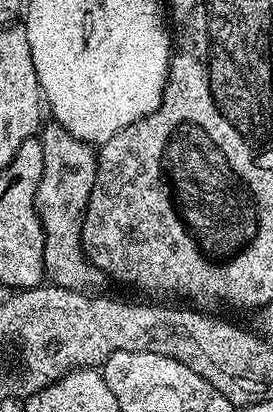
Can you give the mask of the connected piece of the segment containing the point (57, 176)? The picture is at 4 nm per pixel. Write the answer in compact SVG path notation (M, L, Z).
M52 121L43 128L39 141L44 147L42 181L36 194L36 211L44 230L44 273L49 284L87 292L102 279L84 250L84 211L96 184L97 152L93 144L74 137Z

